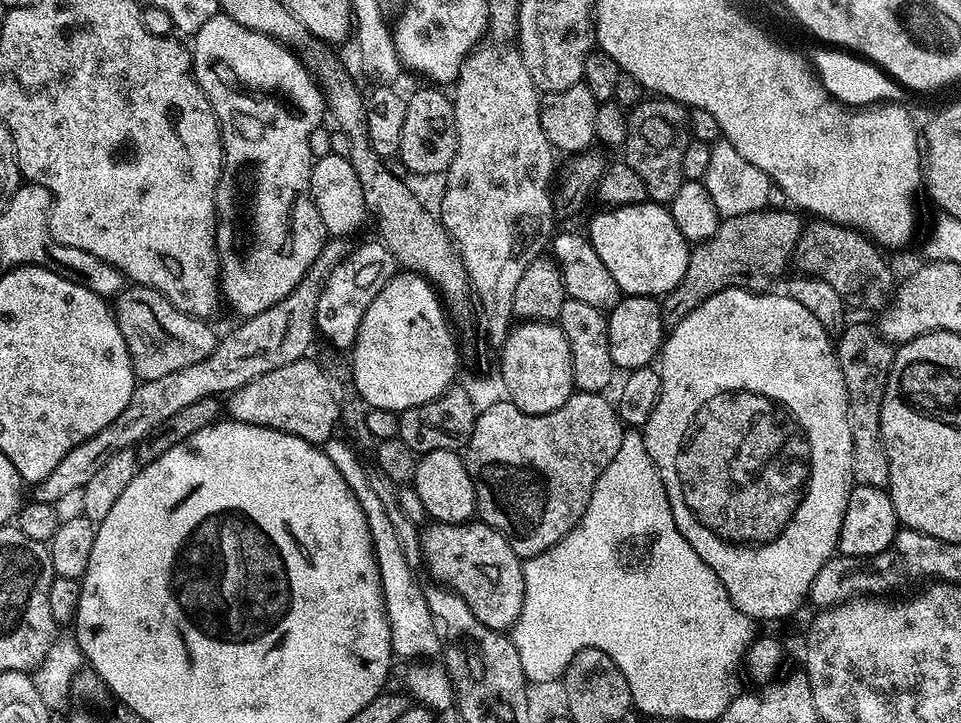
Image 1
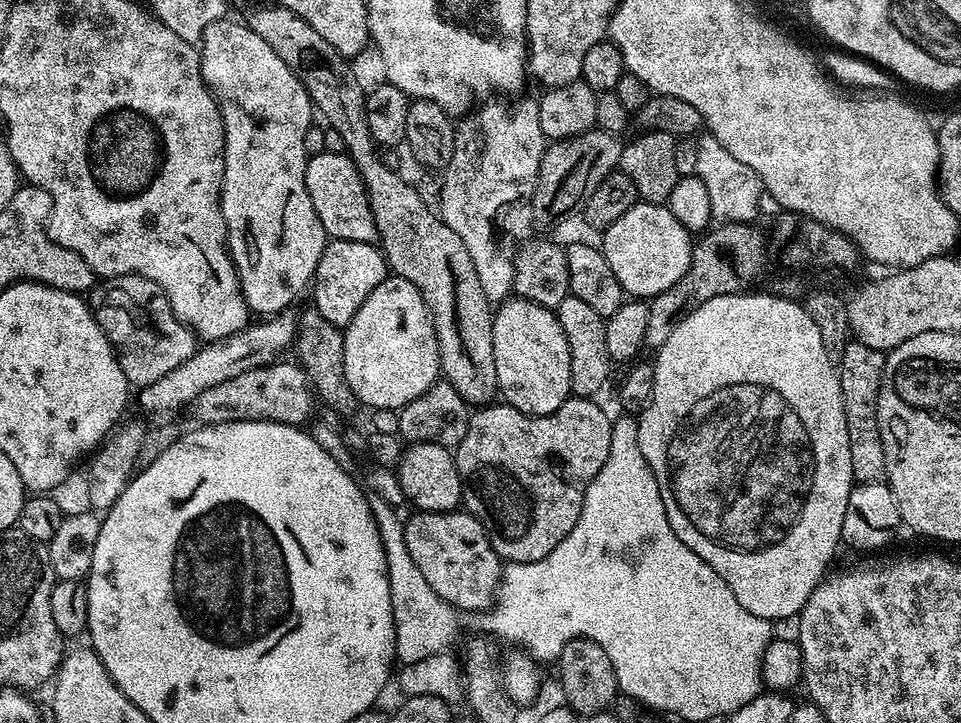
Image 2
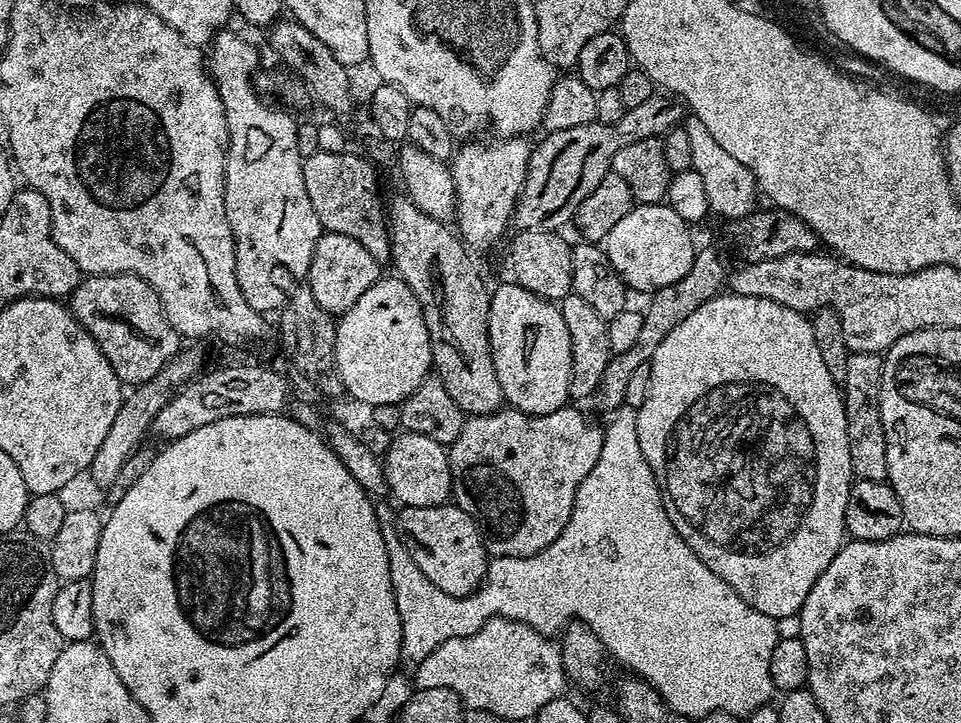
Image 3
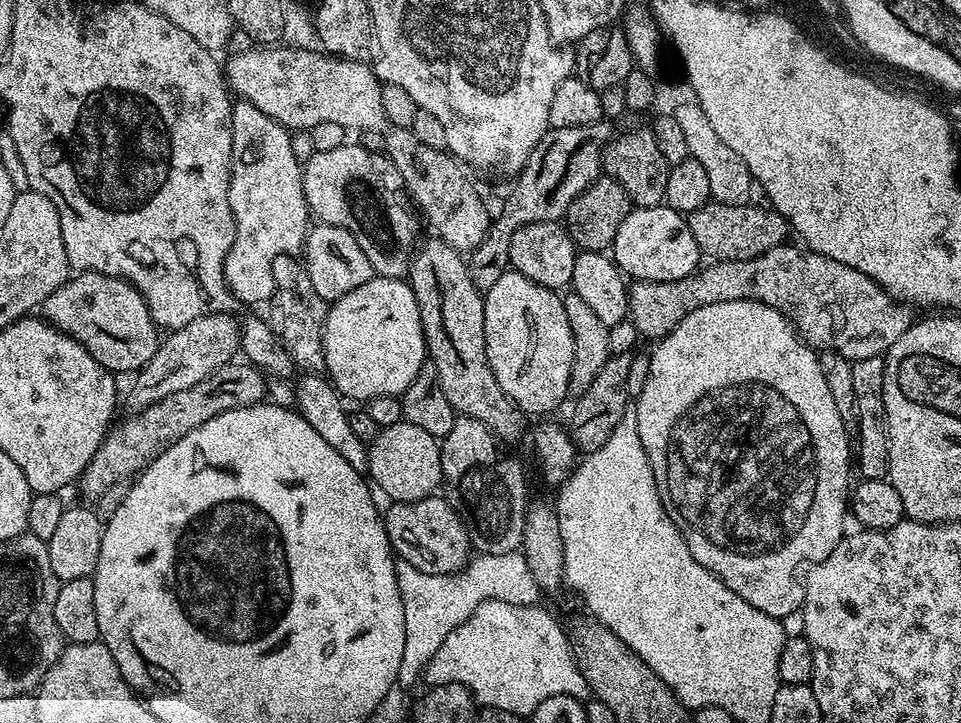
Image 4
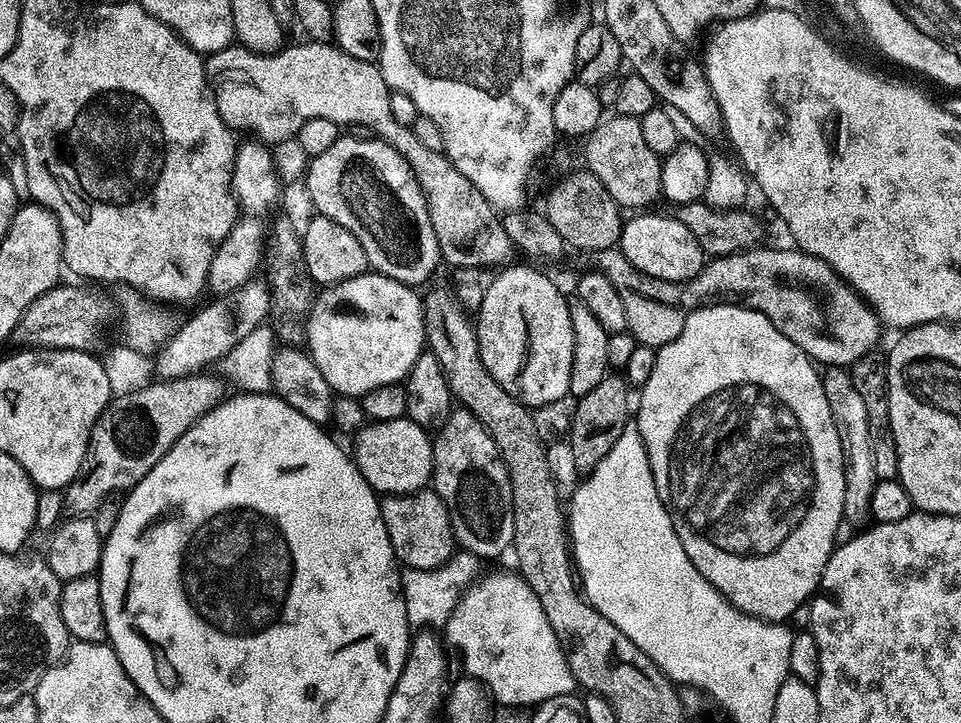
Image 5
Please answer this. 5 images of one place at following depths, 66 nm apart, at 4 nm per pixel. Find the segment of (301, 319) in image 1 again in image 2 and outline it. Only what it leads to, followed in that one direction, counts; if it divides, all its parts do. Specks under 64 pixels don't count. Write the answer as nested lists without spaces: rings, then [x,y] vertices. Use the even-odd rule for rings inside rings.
[[[295,311],[277,312],[267,317],[264,324],[249,323],[247,328],[238,334],[230,334],[221,340],[207,341],[197,347],[195,354],[182,366],[174,366],[170,374],[162,374],[158,382],[150,382],[150,386],[139,389],[140,408],[144,412],[172,412],[175,408],[191,405],[202,390],[210,390],[210,386],[218,386],[218,382],[230,382],[230,378],[238,378],[238,374],[246,374],[246,370],[261,368],[267,364],[277,363],[284,351],[293,347],[297,334],[298,316]]]

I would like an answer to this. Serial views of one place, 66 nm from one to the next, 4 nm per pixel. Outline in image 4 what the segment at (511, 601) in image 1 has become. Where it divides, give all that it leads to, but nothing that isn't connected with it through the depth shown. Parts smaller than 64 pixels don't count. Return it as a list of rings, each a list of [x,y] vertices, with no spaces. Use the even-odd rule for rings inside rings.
[[[433,494],[414,502],[392,502],[387,506],[389,508],[383,509],[382,512],[384,529],[388,535],[388,541],[392,543],[393,553],[399,559],[410,562],[410,566],[418,566],[418,570],[426,574],[452,576],[455,572],[463,572],[473,551],[472,542],[468,538],[467,526],[460,521],[459,514],[454,511],[443,495]]]

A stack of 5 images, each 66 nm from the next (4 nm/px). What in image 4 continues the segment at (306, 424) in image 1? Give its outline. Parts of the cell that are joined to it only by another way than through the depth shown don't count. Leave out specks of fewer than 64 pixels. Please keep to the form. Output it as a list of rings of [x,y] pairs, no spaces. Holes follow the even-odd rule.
[[[247,362],[225,364],[214,374],[202,378],[198,386],[190,386],[190,390],[178,390],[178,394],[170,394],[156,404],[133,411],[128,414],[132,416],[126,417],[121,424],[113,423],[94,458],[86,466],[82,477],[85,490],[92,498],[99,498],[114,482],[127,480],[143,472],[153,460],[170,450],[174,442],[186,438],[190,430],[202,426],[202,422],[210,422],[210,418],[226,410],[261,403],[265,399],[264,379],[265,373]]]

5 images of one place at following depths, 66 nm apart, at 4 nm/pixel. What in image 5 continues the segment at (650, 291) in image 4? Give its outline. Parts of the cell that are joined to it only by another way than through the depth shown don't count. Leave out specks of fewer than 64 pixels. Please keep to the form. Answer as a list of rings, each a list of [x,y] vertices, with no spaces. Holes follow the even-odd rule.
[[[619,247],[595,253],[595,267],[614,282],[626,310],[627,331],[637,344],[658,349],[671,342],[668,308],[687,314],[709,304],[739,304],[766,314],[786,338],[790,338],[820,366],[851,366],[877,347],[882,320],[872,305],[825,260],[795,247],[764,248],[709,259],[694,278],[670,282],[642,274]]]

